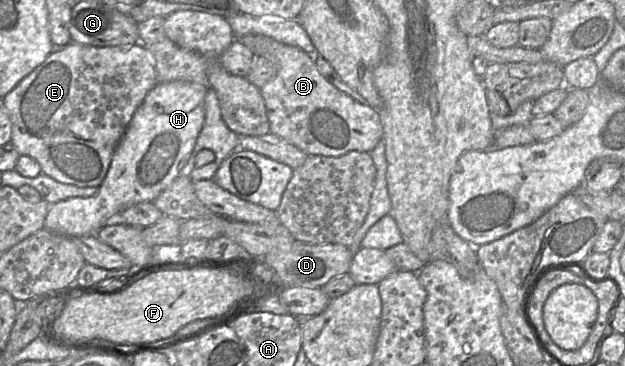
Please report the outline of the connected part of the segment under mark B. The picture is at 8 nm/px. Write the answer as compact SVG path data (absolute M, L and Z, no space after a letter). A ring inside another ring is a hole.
M248 34L245 35L240 39L242 43L247 46L255 56L263 56L270 60L276 69L276 74L272 79L270 79L265 85L260 88L262 97L265 102L267 116L270 125L270 132L276 134L288 142L292 143L308 155L323 155L323 156L330 156L330 157L337 157L344 155L350 151L359 151L359 152L368 152L370 153L371 150L378 144L378 142L383 138L383 127L381 123L381 117L379 114L379 110L373 108L368 103L361 103L350 97L349 95L345 94L344 92L340 91L337 87L335 87L331 82L329 82L317 69L314 56L306 53L299 47L291 46L287 44L283 44L274 40L271 37L262 35L262 34Z

